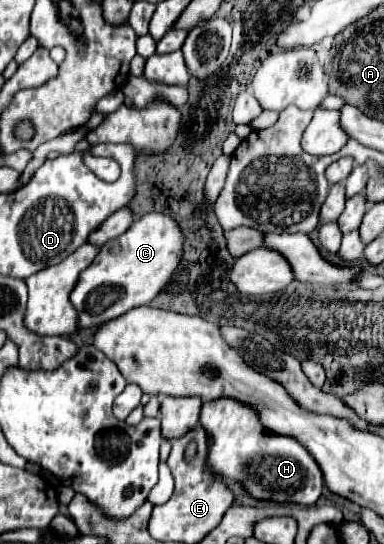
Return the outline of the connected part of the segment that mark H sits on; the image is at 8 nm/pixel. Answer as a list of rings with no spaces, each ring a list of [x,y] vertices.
[[[230,398],[206,402],[200,412],[200,426],[208,434],[208,470],[226,480],[240,482],[256,500],[312,506],[320,498],[324,480],[308,450],[294,438],[264,432],[258,414],[250,406]]]

